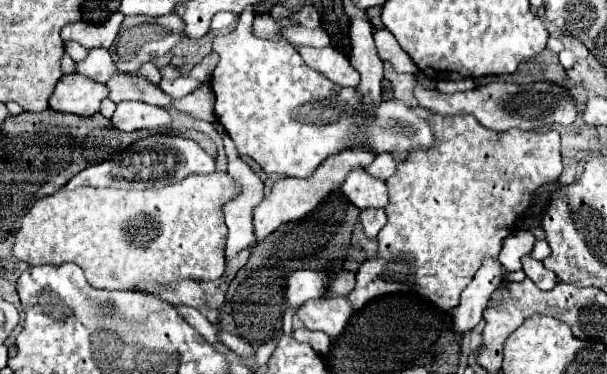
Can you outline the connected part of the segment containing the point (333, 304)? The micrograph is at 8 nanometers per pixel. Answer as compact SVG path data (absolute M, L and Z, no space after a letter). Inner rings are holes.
M316 297L306 301L296 315L306 329L324 331L330 337L338 337L352 315L352 305L348 297Z

